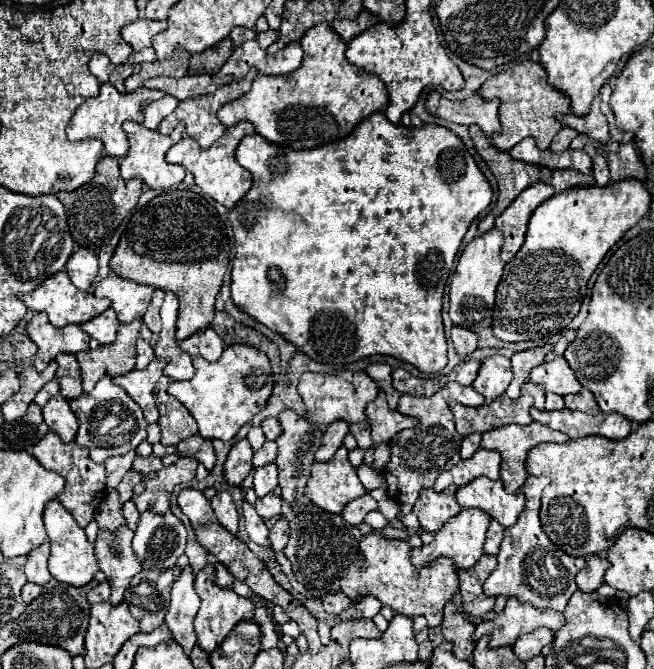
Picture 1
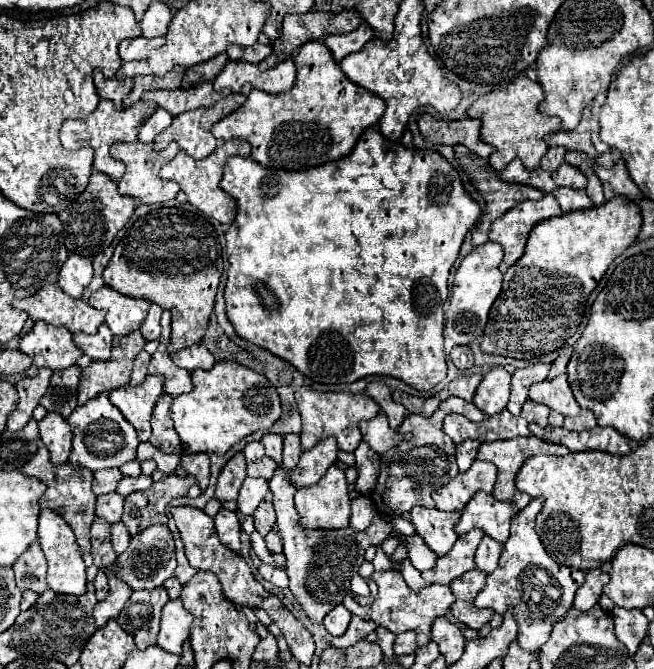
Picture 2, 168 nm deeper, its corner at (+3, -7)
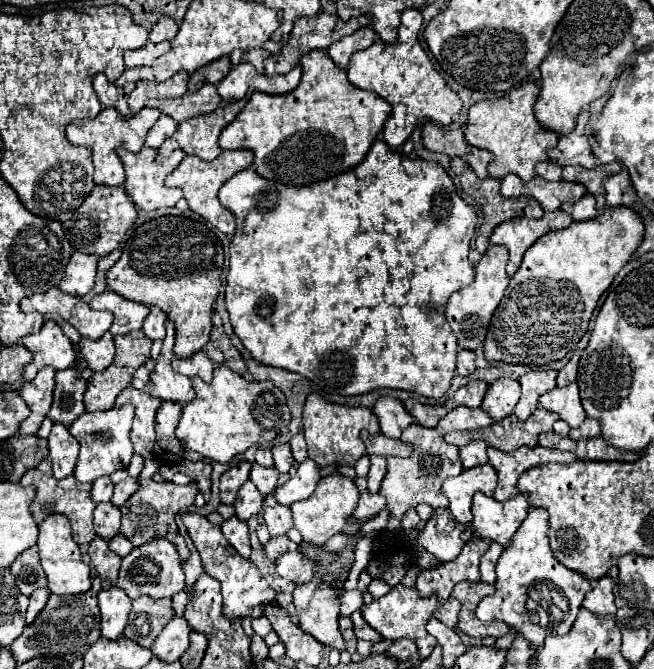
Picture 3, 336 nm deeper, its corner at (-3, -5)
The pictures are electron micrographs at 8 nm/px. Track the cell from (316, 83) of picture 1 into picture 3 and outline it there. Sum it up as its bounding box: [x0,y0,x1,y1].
[218,50,392,186]

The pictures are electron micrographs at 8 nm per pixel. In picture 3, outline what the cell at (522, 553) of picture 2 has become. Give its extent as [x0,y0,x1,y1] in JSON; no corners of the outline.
[476,508,592,644]

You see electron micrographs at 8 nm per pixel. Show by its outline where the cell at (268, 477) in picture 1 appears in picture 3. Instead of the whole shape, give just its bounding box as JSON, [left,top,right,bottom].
[234,480,264,520]

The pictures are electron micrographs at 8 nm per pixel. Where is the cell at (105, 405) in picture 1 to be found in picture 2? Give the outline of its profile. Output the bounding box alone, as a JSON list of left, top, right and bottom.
[68,394,138,470]

